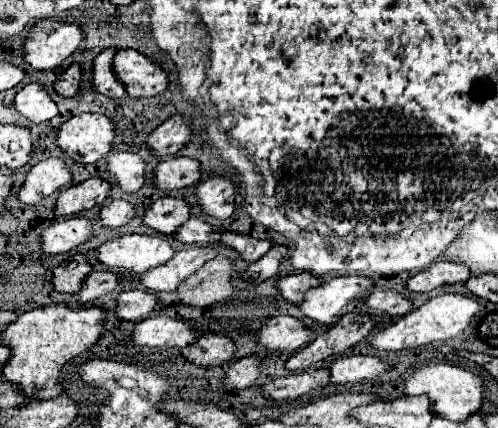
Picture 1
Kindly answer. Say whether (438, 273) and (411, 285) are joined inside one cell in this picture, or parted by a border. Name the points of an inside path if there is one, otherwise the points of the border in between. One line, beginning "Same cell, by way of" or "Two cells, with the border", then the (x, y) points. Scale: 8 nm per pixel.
Same cell, by way of (427, 286)

